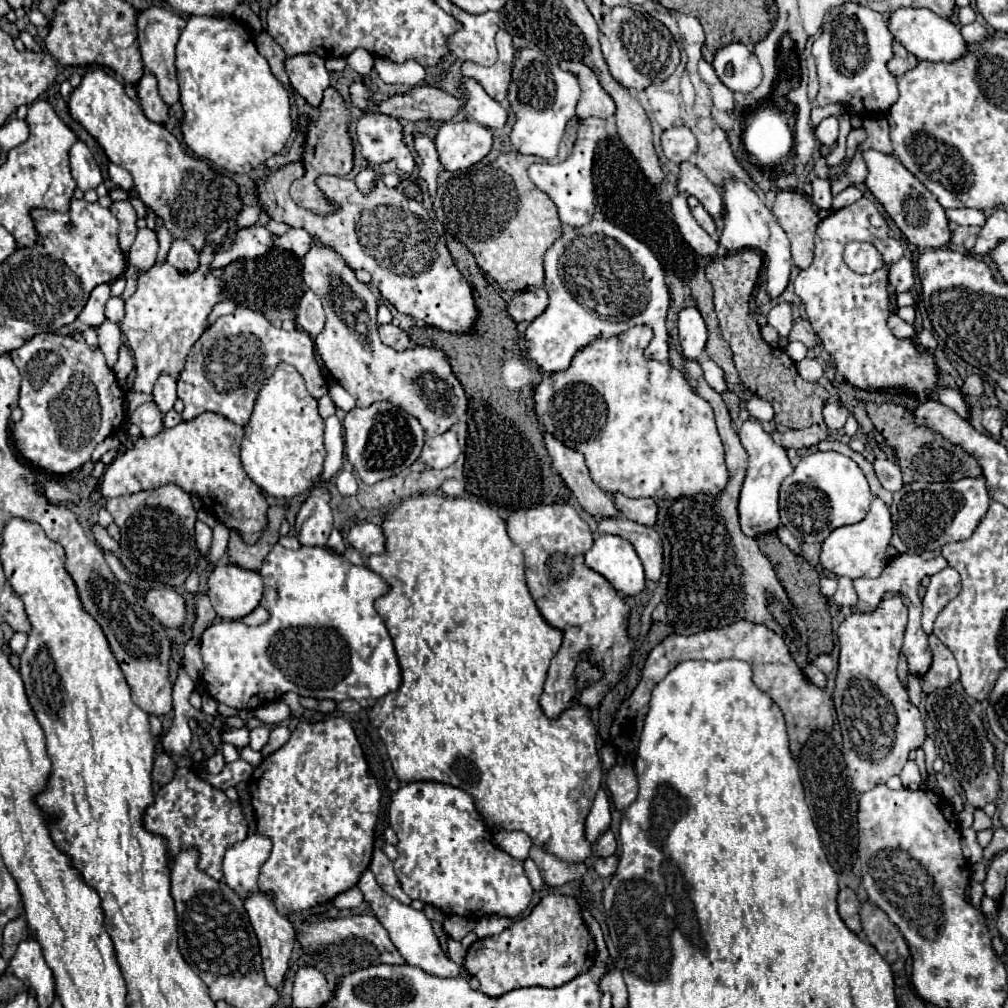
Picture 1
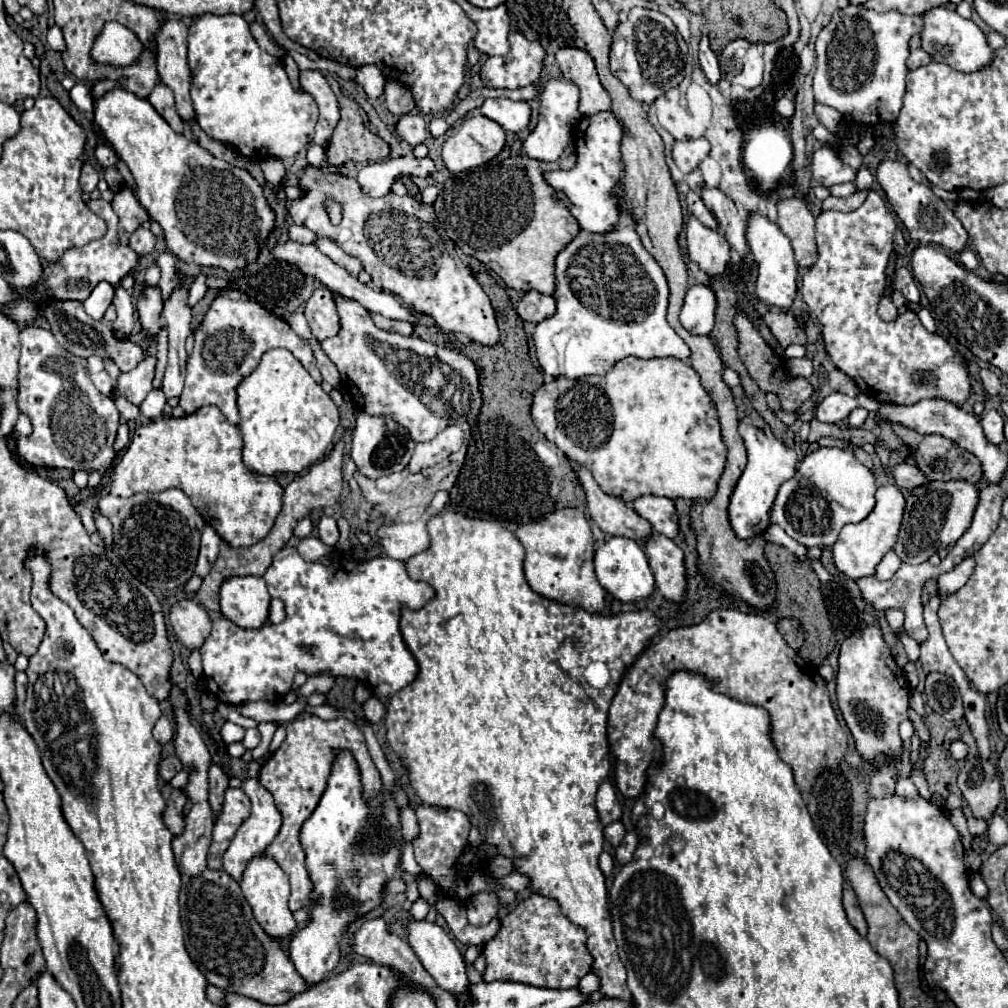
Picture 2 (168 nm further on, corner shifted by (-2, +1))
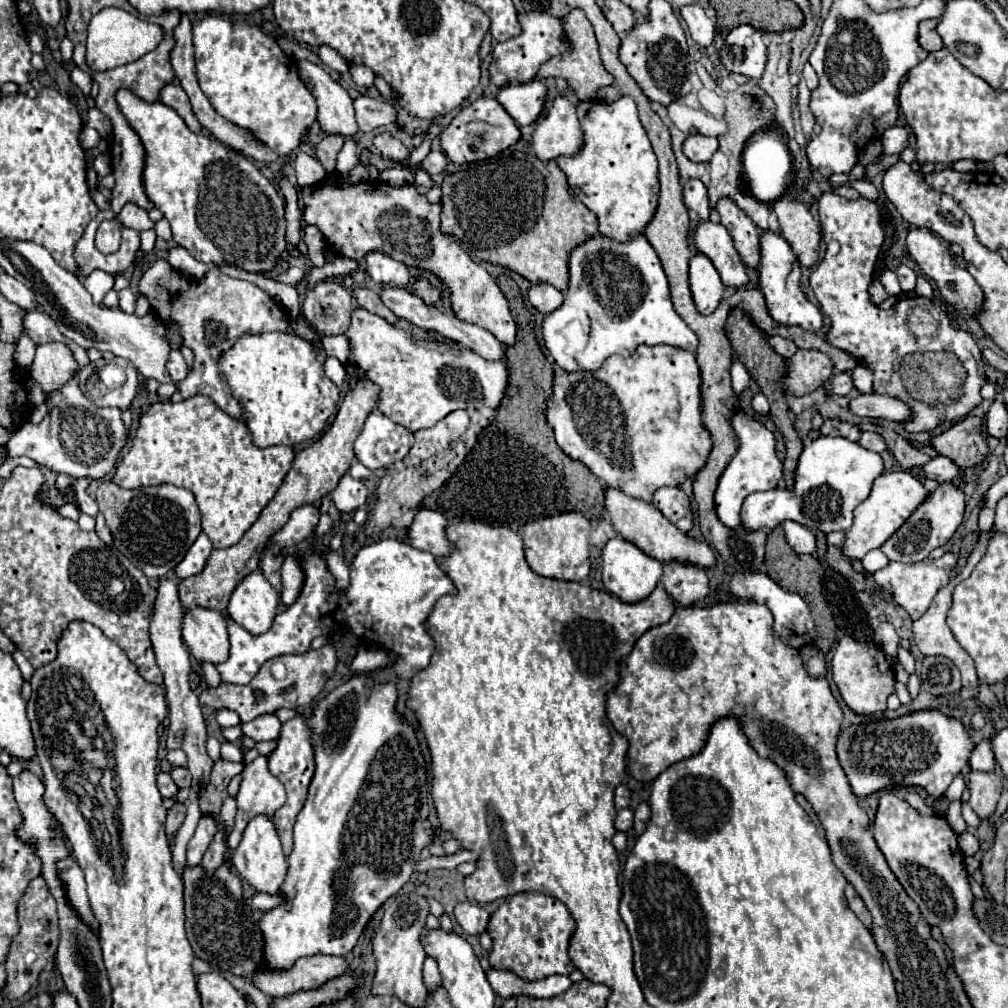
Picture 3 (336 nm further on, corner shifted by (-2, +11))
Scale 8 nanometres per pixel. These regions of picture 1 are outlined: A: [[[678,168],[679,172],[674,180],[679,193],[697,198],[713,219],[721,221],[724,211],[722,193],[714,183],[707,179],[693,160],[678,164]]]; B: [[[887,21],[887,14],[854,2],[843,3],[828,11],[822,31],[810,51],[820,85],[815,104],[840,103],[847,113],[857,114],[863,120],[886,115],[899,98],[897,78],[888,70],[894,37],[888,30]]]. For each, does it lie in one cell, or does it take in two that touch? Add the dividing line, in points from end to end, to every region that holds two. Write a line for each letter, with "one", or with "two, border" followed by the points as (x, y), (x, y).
A: one
B: one

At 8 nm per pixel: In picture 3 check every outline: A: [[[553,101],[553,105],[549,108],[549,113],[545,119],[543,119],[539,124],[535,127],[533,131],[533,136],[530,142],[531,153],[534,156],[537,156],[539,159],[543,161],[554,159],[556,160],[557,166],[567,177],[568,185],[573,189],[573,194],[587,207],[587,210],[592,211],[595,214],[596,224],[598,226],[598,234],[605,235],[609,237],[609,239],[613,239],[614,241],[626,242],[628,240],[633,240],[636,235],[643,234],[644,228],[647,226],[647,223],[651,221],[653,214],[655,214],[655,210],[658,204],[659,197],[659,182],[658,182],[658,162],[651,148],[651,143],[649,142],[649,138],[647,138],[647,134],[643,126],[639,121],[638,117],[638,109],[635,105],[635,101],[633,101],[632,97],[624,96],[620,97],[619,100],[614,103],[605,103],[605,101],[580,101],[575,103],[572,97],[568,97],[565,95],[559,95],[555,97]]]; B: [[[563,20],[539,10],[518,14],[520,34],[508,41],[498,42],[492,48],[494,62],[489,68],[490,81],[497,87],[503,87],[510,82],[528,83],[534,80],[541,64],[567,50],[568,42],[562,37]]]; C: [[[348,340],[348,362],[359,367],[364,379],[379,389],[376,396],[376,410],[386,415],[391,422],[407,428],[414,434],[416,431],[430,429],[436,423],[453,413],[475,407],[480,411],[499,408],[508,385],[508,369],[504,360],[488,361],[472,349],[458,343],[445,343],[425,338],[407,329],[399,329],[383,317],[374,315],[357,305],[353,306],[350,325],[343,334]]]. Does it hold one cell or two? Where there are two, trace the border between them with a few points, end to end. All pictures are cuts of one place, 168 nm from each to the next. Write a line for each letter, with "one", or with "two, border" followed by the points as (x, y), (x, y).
A: two, border (576, 103), (575, 112), (582, 131), (579, 148), (572, 154), (559, 155), (556, 159)
B: one
C: one

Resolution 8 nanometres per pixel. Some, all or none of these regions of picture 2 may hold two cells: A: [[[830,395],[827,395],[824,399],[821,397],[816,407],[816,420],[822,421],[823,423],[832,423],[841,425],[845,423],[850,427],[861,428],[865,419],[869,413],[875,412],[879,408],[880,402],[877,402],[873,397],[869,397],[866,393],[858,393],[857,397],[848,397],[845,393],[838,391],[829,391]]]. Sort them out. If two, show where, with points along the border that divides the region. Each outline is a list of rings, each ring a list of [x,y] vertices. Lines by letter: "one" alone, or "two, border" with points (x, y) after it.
A: two, border (869, 412), (862, 406), (858, 406), (848, 415), (846, 421)

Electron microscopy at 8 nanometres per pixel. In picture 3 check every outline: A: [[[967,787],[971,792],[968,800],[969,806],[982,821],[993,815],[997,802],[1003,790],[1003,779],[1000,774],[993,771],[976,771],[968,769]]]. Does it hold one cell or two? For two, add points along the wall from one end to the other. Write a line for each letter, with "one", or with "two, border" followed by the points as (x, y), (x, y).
A: one

